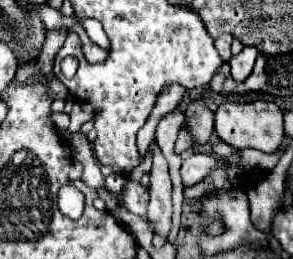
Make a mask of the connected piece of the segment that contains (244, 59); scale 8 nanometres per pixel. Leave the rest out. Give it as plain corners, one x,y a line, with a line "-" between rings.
244,47
238,55
230,57
228,63
232,67
232,79
234,81
244,81
250,75
256,57
258,57
258,49
256,47

